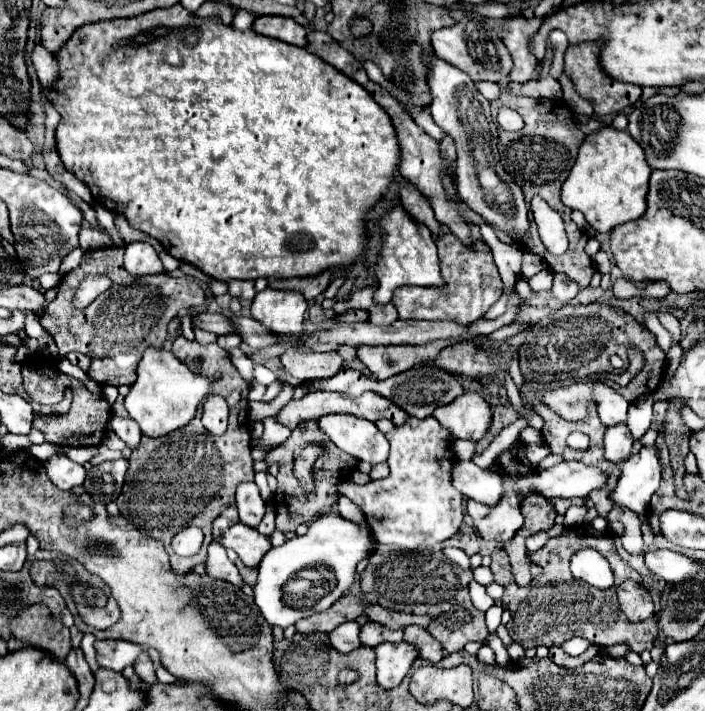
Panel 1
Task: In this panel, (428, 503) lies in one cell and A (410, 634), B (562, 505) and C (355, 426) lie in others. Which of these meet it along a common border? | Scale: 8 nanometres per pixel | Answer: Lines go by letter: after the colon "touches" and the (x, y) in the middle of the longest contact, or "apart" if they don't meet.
A: apart
B: apart
C: touches (388, 448)

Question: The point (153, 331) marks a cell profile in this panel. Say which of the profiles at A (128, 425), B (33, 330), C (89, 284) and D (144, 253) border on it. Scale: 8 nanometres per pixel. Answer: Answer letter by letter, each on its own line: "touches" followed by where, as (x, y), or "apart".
A: apart
B: touches (39, 322)
C: touches (96, 297)
D: touches (134, 273)

